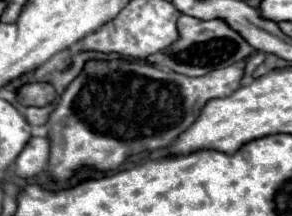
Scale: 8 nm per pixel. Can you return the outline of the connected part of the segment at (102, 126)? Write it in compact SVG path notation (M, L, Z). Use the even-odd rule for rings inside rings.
M125 58L87 60L81 74L65 88L55 110L49 116L47 122L49 128L47 138L51 142L49 172L57 180L69 180L73 172L81 166L113 170L119 168L131 154L171 146L173 140L177 140L199 118L201 110L209 100L225 98L231 96L235 90L239 90L243 74L245 74L245 60L239 60L227 68L215 68L207 72L207 76L199 78L165 72L141 60L125 60Z

